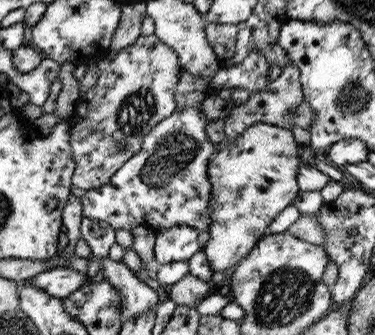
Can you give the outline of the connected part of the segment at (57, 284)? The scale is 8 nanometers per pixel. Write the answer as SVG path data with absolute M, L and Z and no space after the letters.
M62 267L40 272L30 278L30 283L34 283L38 289L46 291L48 295L57 299L76 292L78 286L82 286L84 282L86 282L86 273Z

